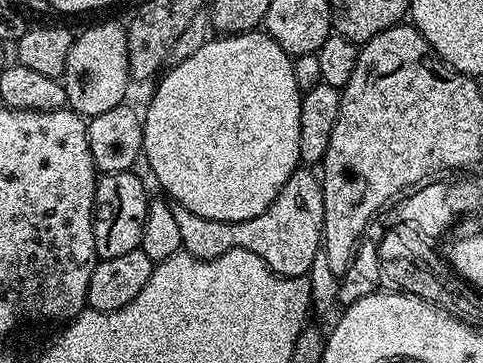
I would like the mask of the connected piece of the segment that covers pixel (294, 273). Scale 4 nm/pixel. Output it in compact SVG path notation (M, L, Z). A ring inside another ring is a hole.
M298 169L287 177L287 185L259 213L259 217L251 217L247 221L235 221L234 223L220 223L207 217L199 217L199 213L191 213L191 209L174 206L175 222L179 228L179 237L184 254L196 259L214 259L223 257L223 253L231 253L231 249L247 249L247 253L255 253L255 257L262 259L276 275L285 275L288 279L300 279L308 276L313 262L318 262L321 250L321 230L323 229L323 189L318 172L313 169Z

